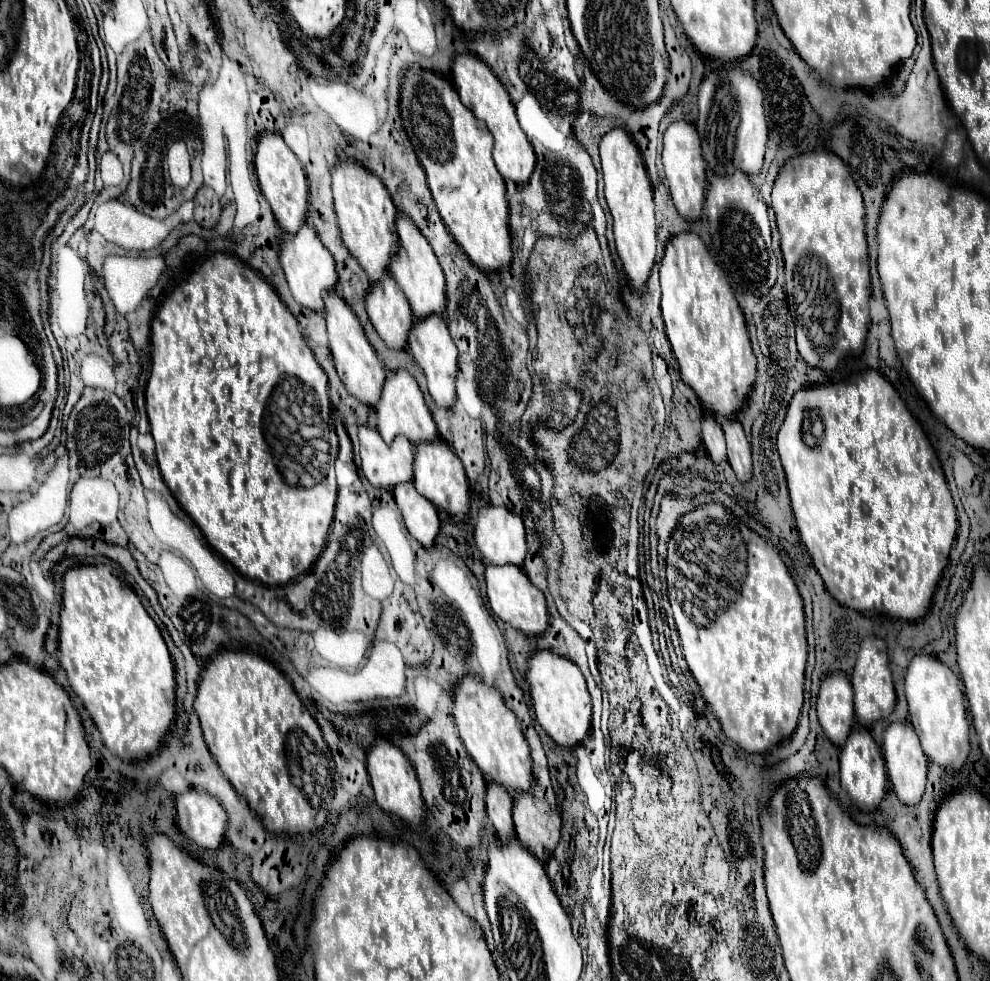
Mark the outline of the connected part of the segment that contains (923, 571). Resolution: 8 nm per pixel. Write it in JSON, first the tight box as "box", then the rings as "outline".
{"box":[777,369,957,621],"outline":[[[867,369],[867,371],[859,373],[853,381],[825,383],[825,385],[817,385],[817,387],[799,389],[799,393],[795,393],[795,397],[791,399],[787,417],[779,429],[777,449],[779,449],[781,463],[783,463],[783,469],[787,475],[787,485],[789,485],[789,493],[791,493],[791,505],[793,505],[797,529],[799,529],[801,539],[807,545],[807,549],[813,557],[813,563],[815,563],[819,575],[823,577],[829,593],[841,605],[847,605],[855,611],[877,611],[877,613],[887,613],[891,617],[919,621],[925,615],[929,601],[933,597],[935,585],[949,561],[949,551],[951,551],[951,547],[955,543],[955,535],[957,535],[957,515],[955,515],[955,505],[953,505],[951,491],[947,487],[943,469],[939,465],[939,459],[935,457],[935,451],[933,451],[923,427],[913,417],[913,413],[907,409],[905,401],[899,397],[899,393],[891,385],[891,381],[885,379],[881,373],[877,373],[875,369]]]}

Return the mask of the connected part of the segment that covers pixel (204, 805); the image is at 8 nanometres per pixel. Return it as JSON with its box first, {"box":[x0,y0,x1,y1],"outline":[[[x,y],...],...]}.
{"box":[177,789,227,849],"outline":[[[187,789],[177,795],[177,819],[181,831],[199,847],[217,849],[225,839],[227,813],[207,791]]]}

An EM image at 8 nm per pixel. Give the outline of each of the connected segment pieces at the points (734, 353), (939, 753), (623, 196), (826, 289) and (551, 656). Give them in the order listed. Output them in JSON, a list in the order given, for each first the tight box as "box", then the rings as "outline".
[{"box":[661,233,755,417],"outline":[[[695,233],[673,235],[665,247],[661,261],[661,311],[683,381],[693,387],[705,411],[725,417],[735,415],[755,381],[755,355],[743,311],[733,297],[727,275]]]},{"box":[905,655,969,773],"outline":[[[915,655],[907,667],[905,695],[909,703],[909,719],[929,761],[939,763],[949,773],[959,771],[969,755],[969,721],[957,675],[933,655]]]},{"box":[601,127,655,291],"outline":[[[621,127],[611,129],[603,135],[601,143],[601,167],[605,179],[605,199],[609,211],[613,215],[613,233],[617,253],[623,261],[623,269],[631,285],[641,291],[649,271],[655,263],[655,211],[653,211],[653,187],[647,177],[647,169],[643,165],[643,157],[635,143],[631,141],[629,133]]]},{"box":[771,149,869,371],"outline":[[[815,149],[815,151],[807,151],[807,153],[799,153],[791,159],[785,161],[785,165],[781,167],[775,185],[773,185],[773,193],[771,193],[771,205],[775,209],[775,217],[777,217],[777,229],[781,235],[781,251],[783,251],[783,261],[785,261],[785,293],[787,293],[787,303],[789,309],[795,317],[795,325],[797,325],[797,333],[801,329],[807,331],[809,339],[801,339],[801,335],[797,335],[797,347],[801,357],[811,363],[813,367],[831,371],[837,367],[839,359],[847,353],[847,351],[861,351],[865,345],[865,337],[867,337],[867,327],[869,327],[869,259],[867,259],[867,241],[865,241],[865,209],[863,209],[863,199],[861,193],[847,169],[847,165],[839,159],[839,155],[825,151],[825,149]]]},{"box":[525,649,591,747],"outline":[[[545,649],[533,651],[527,659],[525,681],[529,685],[537,721],[547,731],[547,735],[555,743],[563,743],[567,747],[581,743],[587,737],[589,727],[591,727],[591,697],[587,691],[585,677],[579,671],[577,663]]]}]

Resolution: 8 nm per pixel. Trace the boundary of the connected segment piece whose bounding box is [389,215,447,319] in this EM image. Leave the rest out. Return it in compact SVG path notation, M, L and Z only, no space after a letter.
M399 215L397 217L397 237L399 237L399 247L391 257L391 275L395 277L395 281L399 283L399 287L403 289L403 293L409 299L411 311L417 319L423 319L431 313L443 313L447 297L445 297L445 275L441 271L441 265L429 245L429 241L419 233L417 225L411 225L411 221L407 221L407 217Z

